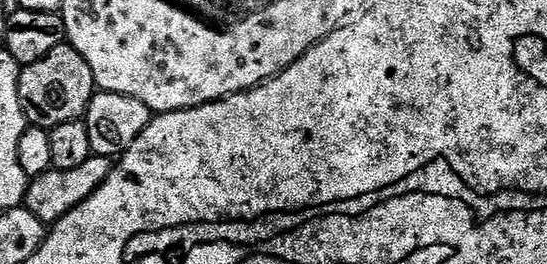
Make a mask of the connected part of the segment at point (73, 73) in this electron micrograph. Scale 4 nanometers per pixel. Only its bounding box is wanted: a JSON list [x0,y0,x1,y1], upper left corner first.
[18,43,96,131]

